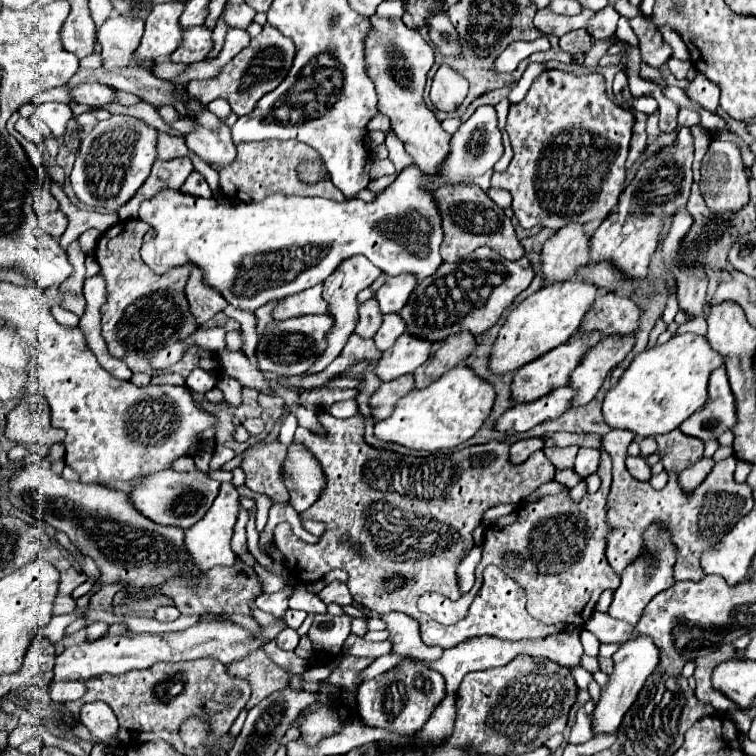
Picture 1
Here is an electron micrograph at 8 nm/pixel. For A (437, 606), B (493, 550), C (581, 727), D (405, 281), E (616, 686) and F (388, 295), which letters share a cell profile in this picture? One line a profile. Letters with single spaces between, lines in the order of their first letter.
A B
C
D F
E

